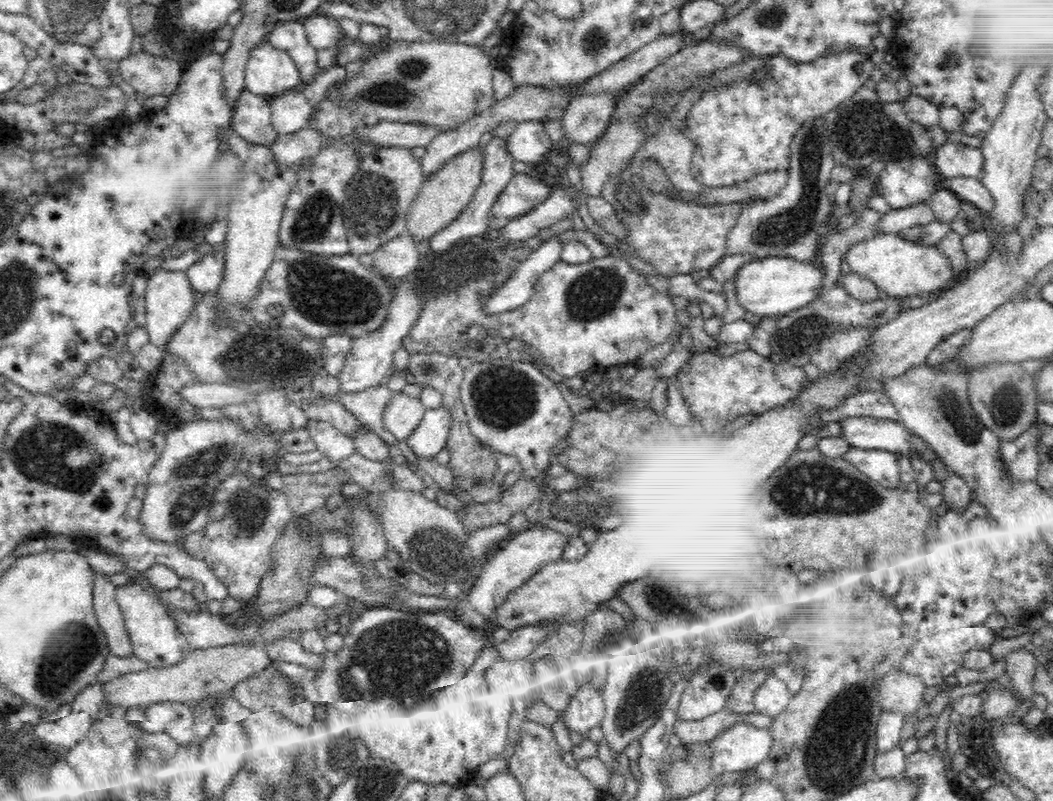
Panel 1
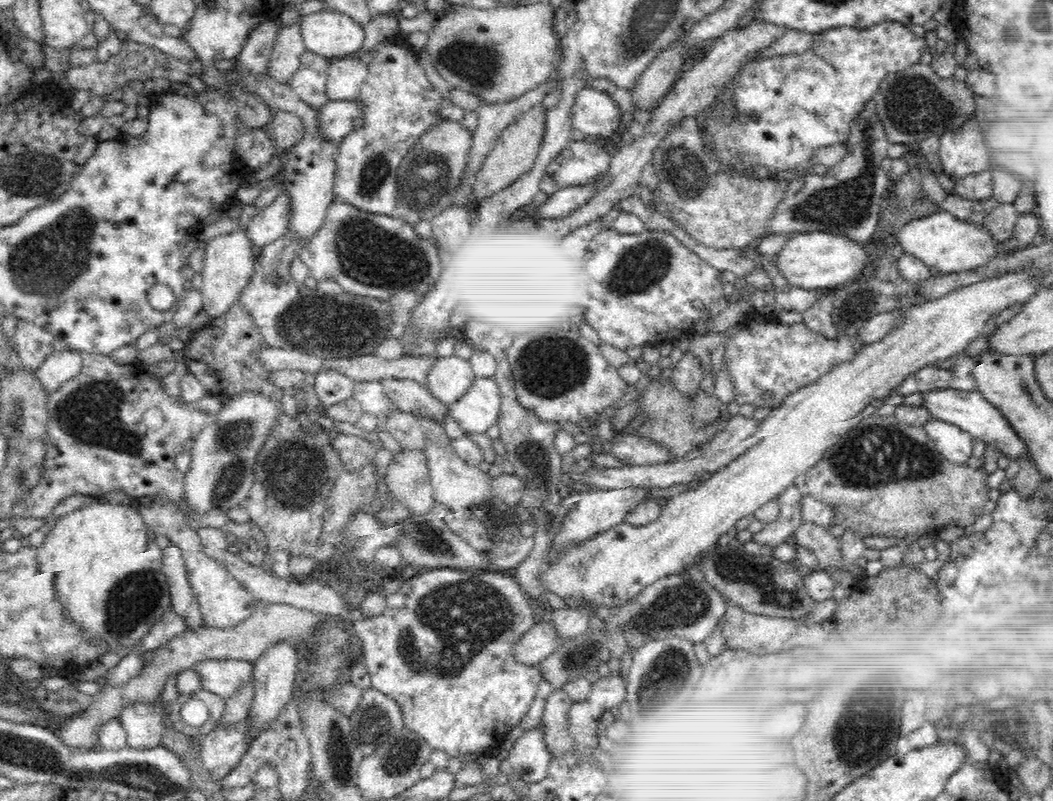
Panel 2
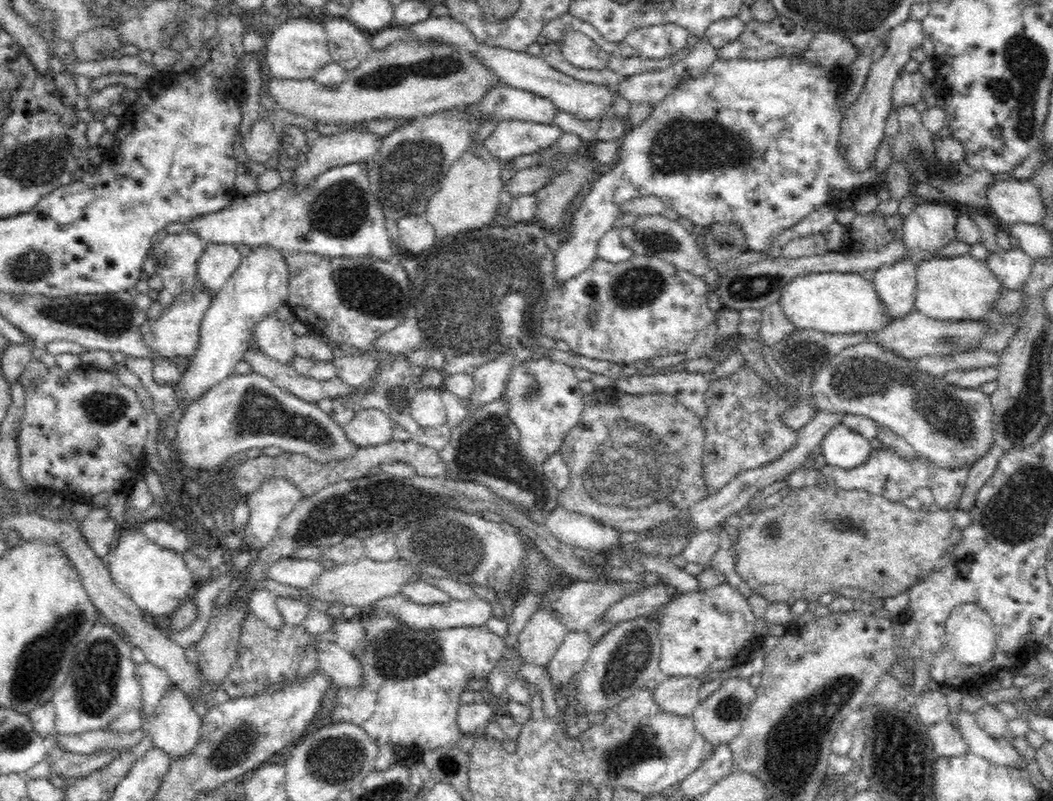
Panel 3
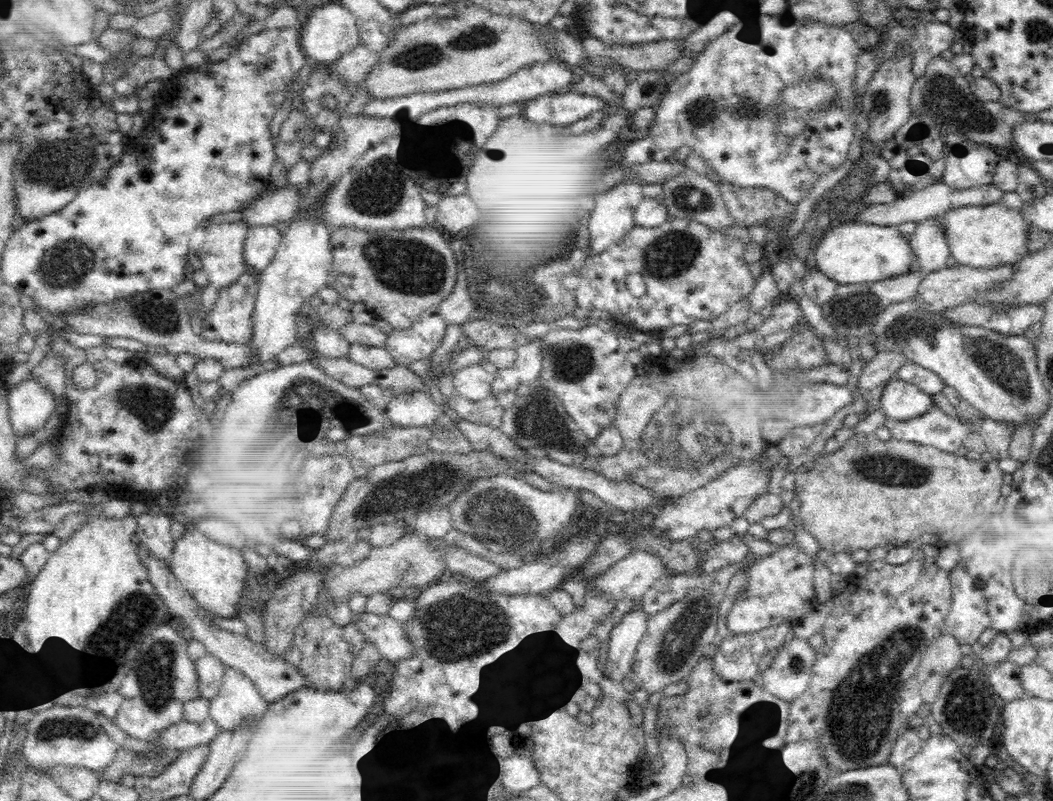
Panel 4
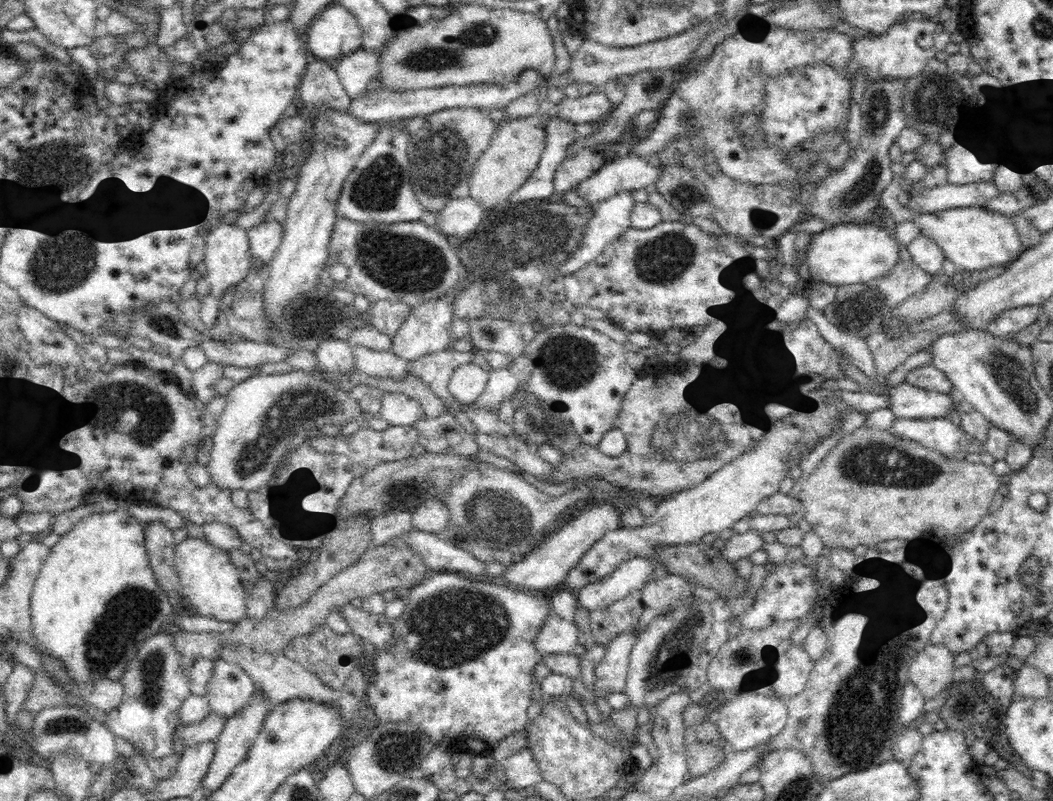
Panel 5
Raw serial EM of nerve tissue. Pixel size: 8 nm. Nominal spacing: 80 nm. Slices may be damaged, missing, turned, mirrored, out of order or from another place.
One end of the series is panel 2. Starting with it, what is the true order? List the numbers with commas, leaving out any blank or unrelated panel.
2, 1, 5, 4, 3

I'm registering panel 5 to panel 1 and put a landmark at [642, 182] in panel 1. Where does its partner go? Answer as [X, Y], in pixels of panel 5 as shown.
[707, 150]

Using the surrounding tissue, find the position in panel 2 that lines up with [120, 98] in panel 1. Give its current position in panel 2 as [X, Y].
[178, 58]

